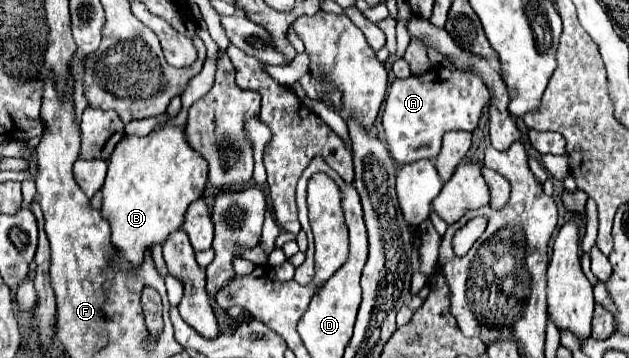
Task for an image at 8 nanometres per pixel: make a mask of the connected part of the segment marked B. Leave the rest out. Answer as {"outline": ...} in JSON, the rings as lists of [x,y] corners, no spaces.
{"outline":[[[165,125],[161,131],[151,131],[147,137],[123,137],[117,147],[113,149],[113,155],[107,161],[109,171],[103,185],[103,203],[101,203],[101,215],[111,225],[111,243],[121,253],[125,261],[129,261],[131,267],[139,267],[145,259],[145,253],[153,249],[153,245],[163,245],[167,237],[177,231],[183,221],[187,207],[201,197],[207,183],[207,163],[185,143],[183,127]]]}

